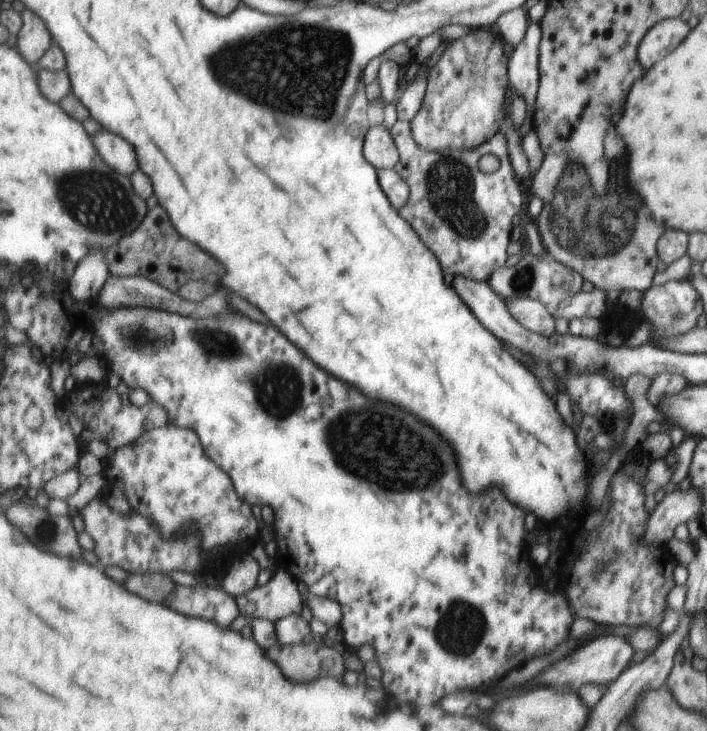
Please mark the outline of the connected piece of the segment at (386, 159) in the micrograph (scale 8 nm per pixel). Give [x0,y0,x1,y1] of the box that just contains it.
[364,124,399,169]

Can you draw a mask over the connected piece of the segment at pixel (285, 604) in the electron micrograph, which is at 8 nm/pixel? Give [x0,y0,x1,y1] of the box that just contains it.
[236,569,303,622]

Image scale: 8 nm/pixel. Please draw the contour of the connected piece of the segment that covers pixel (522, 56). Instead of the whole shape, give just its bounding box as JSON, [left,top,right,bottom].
[508,22,543,108]

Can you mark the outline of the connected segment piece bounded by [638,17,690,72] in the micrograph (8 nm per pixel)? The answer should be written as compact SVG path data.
M680 17L665 18L656 24L639 44L638 59L644 72L662 61L668 53L676 50L688 36L688 32L690 26L684 20L680 20Z

